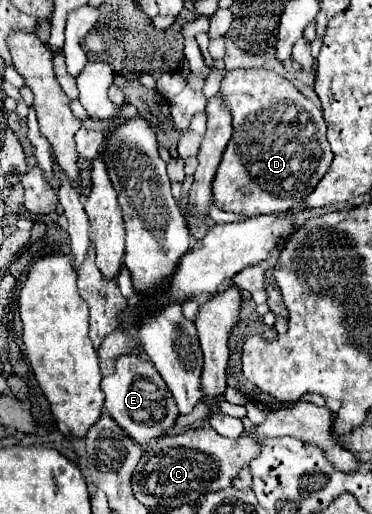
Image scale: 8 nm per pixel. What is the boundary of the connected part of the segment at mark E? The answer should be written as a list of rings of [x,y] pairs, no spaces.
[[[144,354],[118,358],[114,374],[104,376],[102,390],[106,394],[106,412],[138,446],[148,446],[154,440],[166,436],[180,416],[172,392]]]

